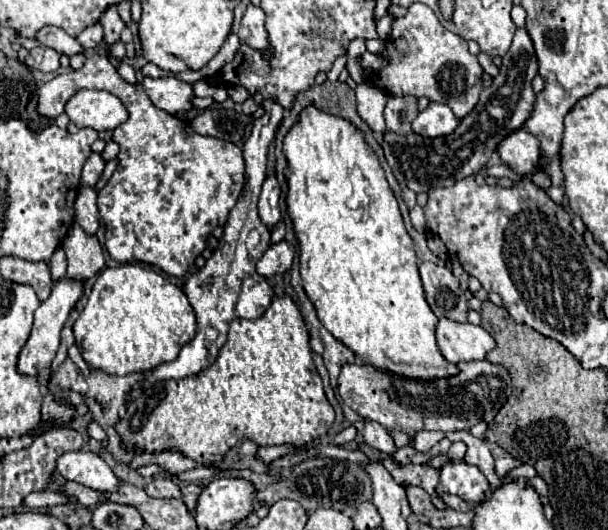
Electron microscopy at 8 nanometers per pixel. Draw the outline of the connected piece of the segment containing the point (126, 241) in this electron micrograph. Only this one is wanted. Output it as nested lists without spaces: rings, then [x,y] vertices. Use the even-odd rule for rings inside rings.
[[[91,55],[81,69],[55,75],[51,81],[39,87],[37,113],[49,119],[59,117],[63,113],[65,103],[79,89],[109,91],[119,97],[125,109],[129,111],[129,119],[113,129],[113,141],[121,149],[117,155],[117,169],[107,181],[107,185],[97,193],[97,207],[101,215],[101,225],[105,227],[105,247],[109,255],[119,263],[141,261],[159,267],[171,277],[183,277],[191,269],[195,259],[201,255],[201,251],[207,247],[213,229],[225,225],[229,211],[233,209],[243,191],[243,151],[235,143],[217,137],[197,135],[187,121],[155,107],[143,91],[141,83],[131,85],[119,77],[107,55]]]

